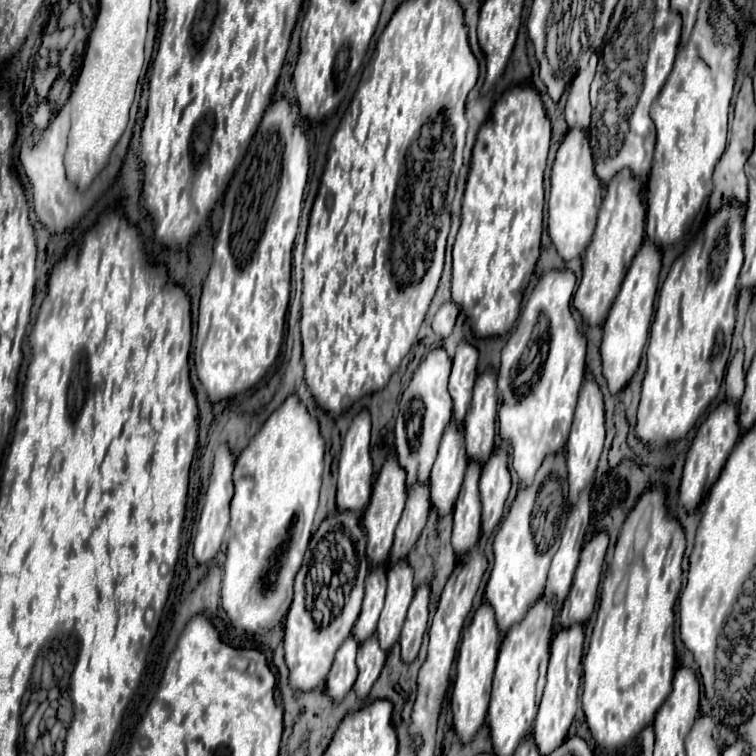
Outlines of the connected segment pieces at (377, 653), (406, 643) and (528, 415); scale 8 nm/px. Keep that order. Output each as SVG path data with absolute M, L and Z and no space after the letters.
M370 637L366 643L360 645L358 649L358 679L354 683L354 691L358 695L358 699L366 699L374 681L378 679L382 667L386 661L386 651L382 651L382 647L378 645L378 637Z
M426 585L418 587L412 599L412 605L408 609L408 617L402 629L402 637L400 637L404 663L412 663L418 657L422 637L428 627L428 597L430 597L430 587Z
M570 269L548 271L540 277L536 289L528 297L524 311L520 313L518 325L510 331L508 343L502 349L502 365L498 371L498 391L502 395L502 405L498 411L500 437L512 447L512 467L522 483L528 487L542 461L566 447L568 433L572 427L574 409L578 403L578 393L586 375L586 339L580 335L578 325L570 313L570 301L574 295L576 277Z

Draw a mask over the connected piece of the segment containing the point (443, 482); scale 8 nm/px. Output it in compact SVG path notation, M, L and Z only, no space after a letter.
M454 423L446 427L446 433L440 443L438 459L430 475L430 501L440 517L450 515L462 489L462 479L468 467L464 431Z

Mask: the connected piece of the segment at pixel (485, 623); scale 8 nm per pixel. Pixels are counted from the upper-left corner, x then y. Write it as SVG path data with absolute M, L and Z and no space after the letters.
M482 603L480 609L474 613L470 625L462 633L458 663L456 663L456 681L452 689L452 713L454 713L454 729L462 743L470 743L478 729L486 721L490 691L492 691L492 677L498 659L498 627L494 621L494 609L488 603Z

